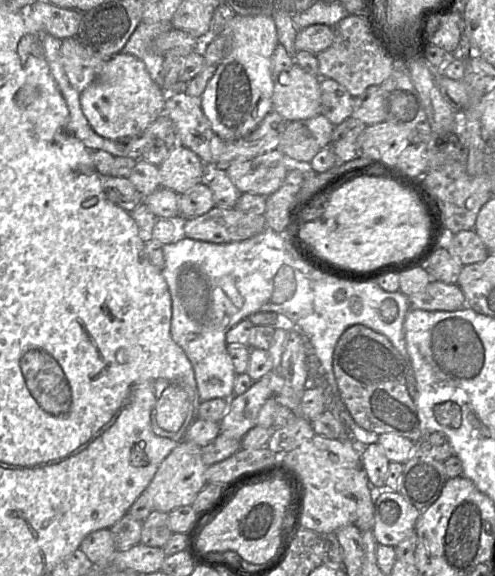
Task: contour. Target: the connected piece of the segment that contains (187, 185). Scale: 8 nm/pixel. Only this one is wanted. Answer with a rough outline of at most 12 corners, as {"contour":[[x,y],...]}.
{"contour":[[181,144],[159,165],[161,187],[177,194],[209,170]]}

